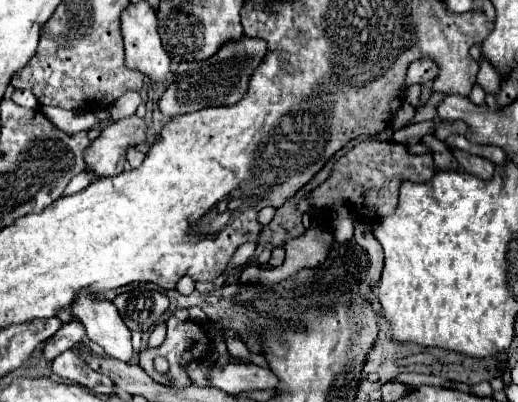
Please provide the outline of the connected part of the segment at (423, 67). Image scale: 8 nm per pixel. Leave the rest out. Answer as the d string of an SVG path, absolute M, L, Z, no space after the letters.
M422 58L410 64L408 68L408 76L406 76L406 86L410 84L424 84L430 82L438 76L438 66L432 58Z

